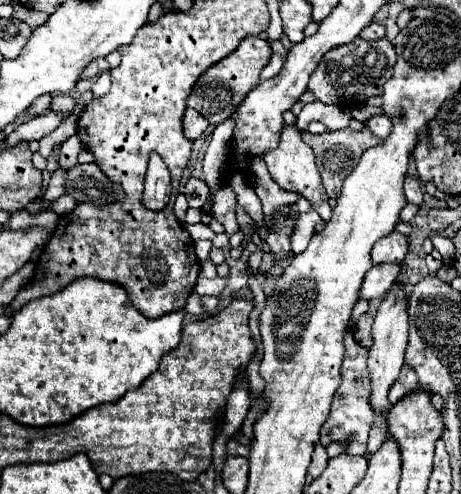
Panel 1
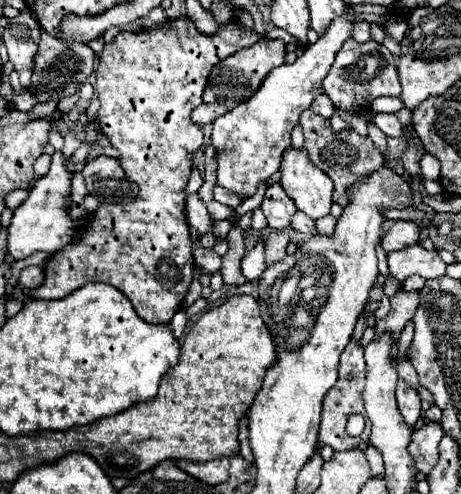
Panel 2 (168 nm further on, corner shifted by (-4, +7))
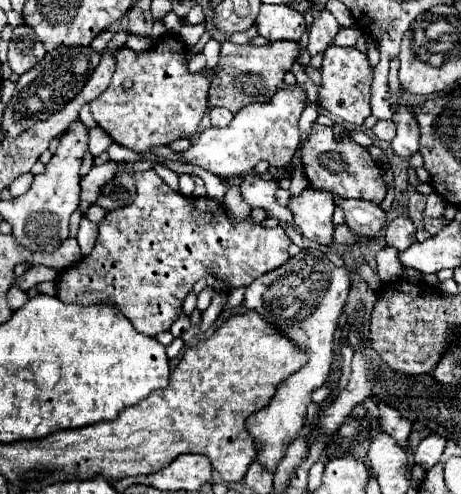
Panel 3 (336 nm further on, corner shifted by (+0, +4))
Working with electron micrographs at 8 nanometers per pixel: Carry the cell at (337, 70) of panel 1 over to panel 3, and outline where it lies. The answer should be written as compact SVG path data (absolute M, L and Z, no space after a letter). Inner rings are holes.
M330 46L324 52L324 62L320 68L322 82L318 86L318 106L324 108L332 118L360 126L370 116L370 84L372 68L366 54L356 48Z

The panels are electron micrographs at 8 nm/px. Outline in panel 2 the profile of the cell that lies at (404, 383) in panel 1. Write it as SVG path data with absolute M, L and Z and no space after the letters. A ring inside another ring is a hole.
M400 379L398 387L396 387L396 401L398 401L400 413L404 415L404 421L412 427L422 413L422 399L420 399L418 391L414 387L410 387L404 379Z

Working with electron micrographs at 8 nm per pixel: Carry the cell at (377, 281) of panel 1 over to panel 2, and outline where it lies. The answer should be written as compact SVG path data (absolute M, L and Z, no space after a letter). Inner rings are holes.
M410 245L404 251L388 253L388 271L396 281L404 281L412 275L424 279L434 279L444 275L444 261L438 257L436 249L426 251L422 245Z

